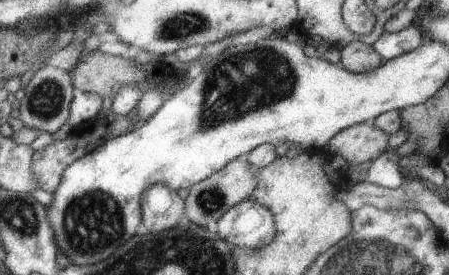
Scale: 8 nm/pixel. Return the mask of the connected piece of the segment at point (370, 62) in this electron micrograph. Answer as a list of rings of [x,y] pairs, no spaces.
[[[348,42],[339,52],[339,65],[357,74],[371,72],[384,61],[374,48],[364,42]]]

